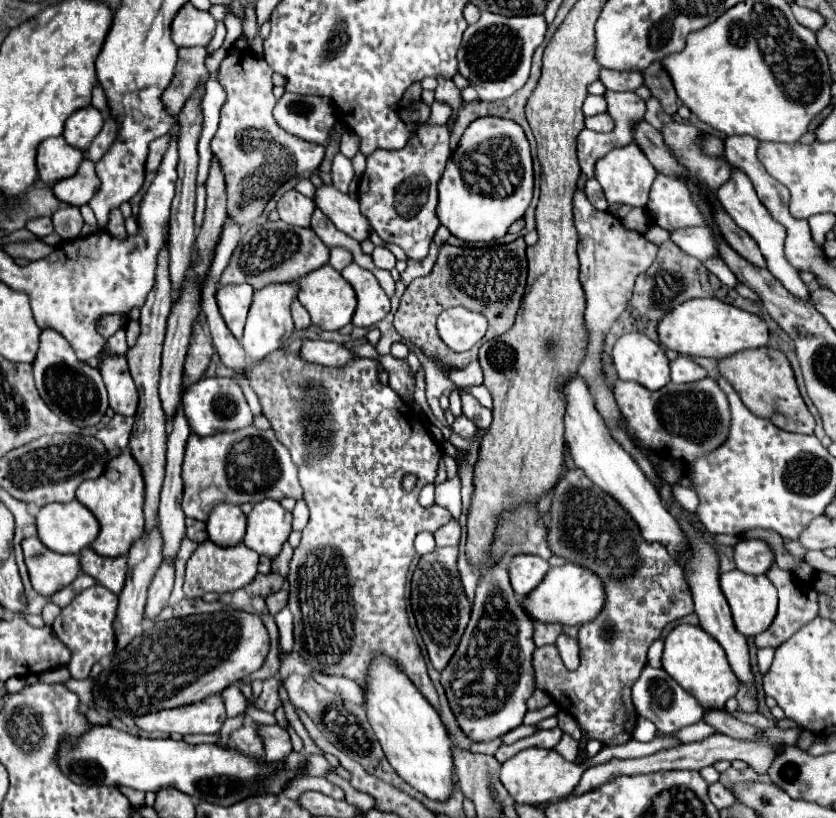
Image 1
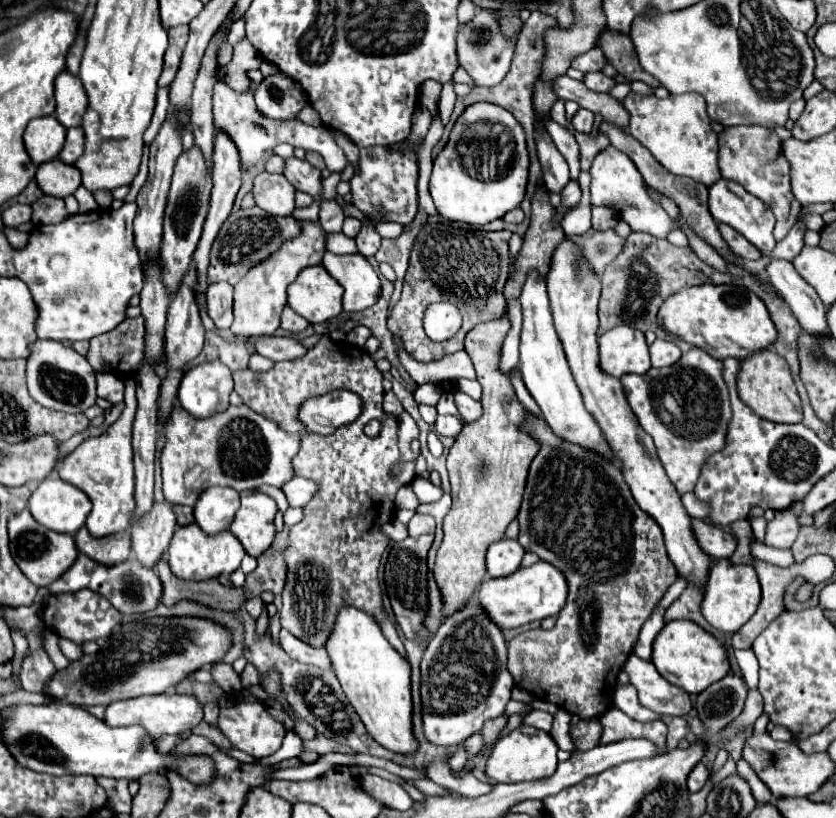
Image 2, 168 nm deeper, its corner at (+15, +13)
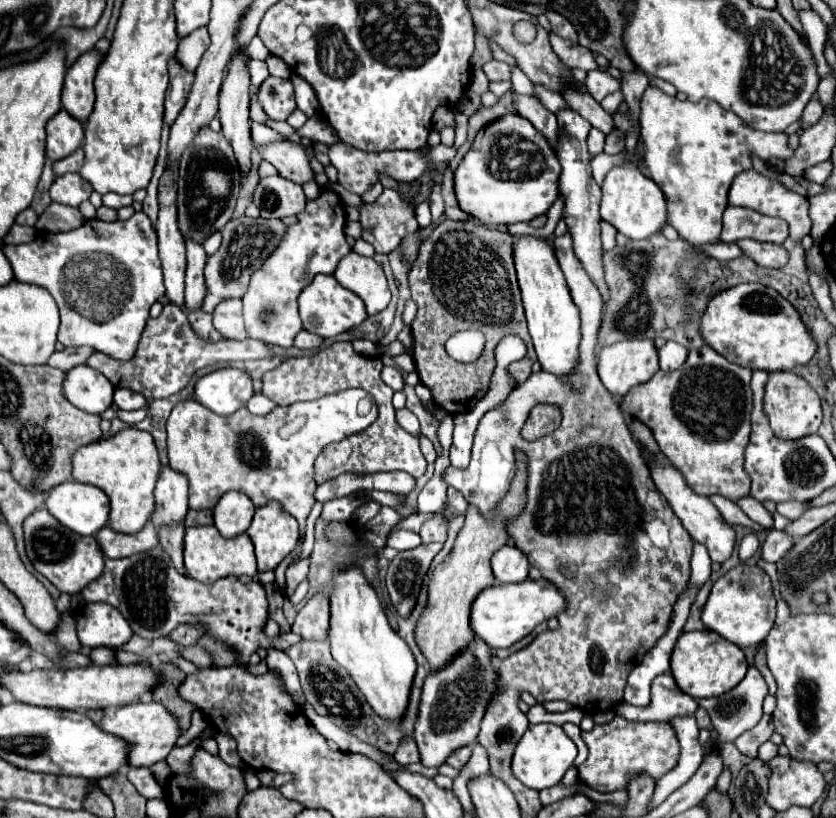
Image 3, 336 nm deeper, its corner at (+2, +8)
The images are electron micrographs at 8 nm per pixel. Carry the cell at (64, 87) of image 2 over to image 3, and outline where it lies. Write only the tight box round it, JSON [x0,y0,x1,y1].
[62,50,102,122]

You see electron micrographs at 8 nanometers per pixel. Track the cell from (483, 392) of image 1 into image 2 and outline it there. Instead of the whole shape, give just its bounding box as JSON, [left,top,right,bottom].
[455,378,482,401]

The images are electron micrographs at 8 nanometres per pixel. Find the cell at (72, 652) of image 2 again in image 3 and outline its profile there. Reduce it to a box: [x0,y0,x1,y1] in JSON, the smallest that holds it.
[88,648,118,666]

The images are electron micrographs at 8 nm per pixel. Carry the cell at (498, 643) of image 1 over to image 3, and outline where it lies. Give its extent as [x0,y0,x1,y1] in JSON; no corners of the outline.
[414,638,496,766]

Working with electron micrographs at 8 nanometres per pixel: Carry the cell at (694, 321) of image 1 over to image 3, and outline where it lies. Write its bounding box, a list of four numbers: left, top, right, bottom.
[702,284,818,372]

